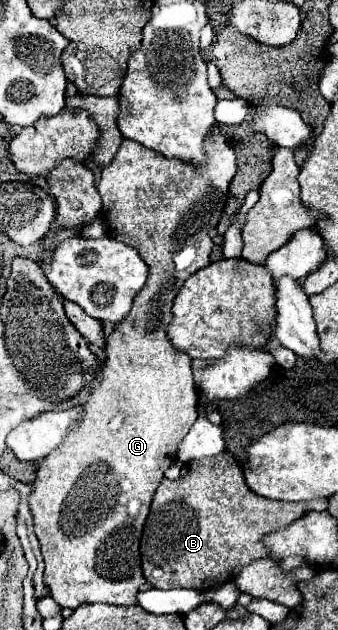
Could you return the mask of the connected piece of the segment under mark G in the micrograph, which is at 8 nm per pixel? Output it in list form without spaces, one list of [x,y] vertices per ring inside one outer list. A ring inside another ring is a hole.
[[[214,130],[214,136],[208,134],[204,140],[204,152],[206,152],[206,166],[204,168],[194,168],[188,166],[180,160],[168,160],[162,154],[156,154],[154,150],[146,150],[142,144],[134,142],[134,140],[124,140],[120,150],[116,152],[116,156],[112,158],[112,162],[102,168],[102,178],[98,182],[98,192],[102,196],[102,218],[108,222],[108,234],[132,248],[138,250],[138,254],[142,256],[142,260],[148,264],[148,282],[144,286],[144,290],[140,290],[140,294],[134,298],[132,310],[128,314],[128,318],[124,318],[124,322],[120,322],[116,326],[116,330],[106,338],[106,364],[102,370],[102,382],[96,390],[92,390],[92,394],[88,396],[88,402],[84,404],[84,418],[82,422],[76,426],[76,430],[72,430],[68,434],[68,438],[48,456],[38,464],[38,472],[36,472],[36,480],[32,482],[32,492],[28,496],[28,506],[34,518],[34,534],[38,536],[40,542],[40,550],[42,550],[42,558],[46,562],[46,570],[44,570],[44,584],[50,590],[50,596],[62,606],[62,608],[76,608],[80,604],[86,602],[106,602],[106,604],[116,604],[116,606],[128,606],[128,604],[136,604],[136,592],[140,590],[140,586],[144,584],[144,576],[140,570],[140,554],[138,554],[138,546],[140,546],[140,536],[142,536],[142,526],[146,522],[146,516],[150,512],[150,502],[152,496],[156,492],[156,488],[160,486],[166,468],[170,468],[174,464],[176,450],[178,450],[178,442],[188,434],[188,430],[192,428],[192,424],[198,418],[196,412],[196,404],[198,404],[198,396],[196,396],[196,388],[194,388],[194,378],[192,378],[192,368],[190,362],[192,358],[182,352],[176,350],[172,346],[172,342],[166,336],[166,328],[172,322],[172,302],[176,298],[176,294],[180,292],[180,288],[184,286],[186,278],[192,276],[196,270],[204,268],[210,264],[210,252],[212,252],[212,238],[210,232],[214,232],[214,228],[218,226],[220,214],[222,214],[222,206],[224,200],[228,196],[228,184],[236,174],[236,154],[234,150],[226,144],[226,138],[220,130]]]

